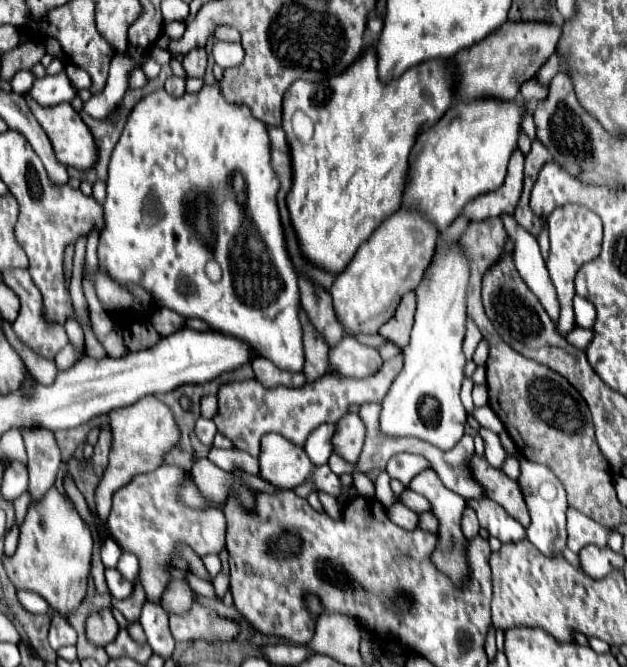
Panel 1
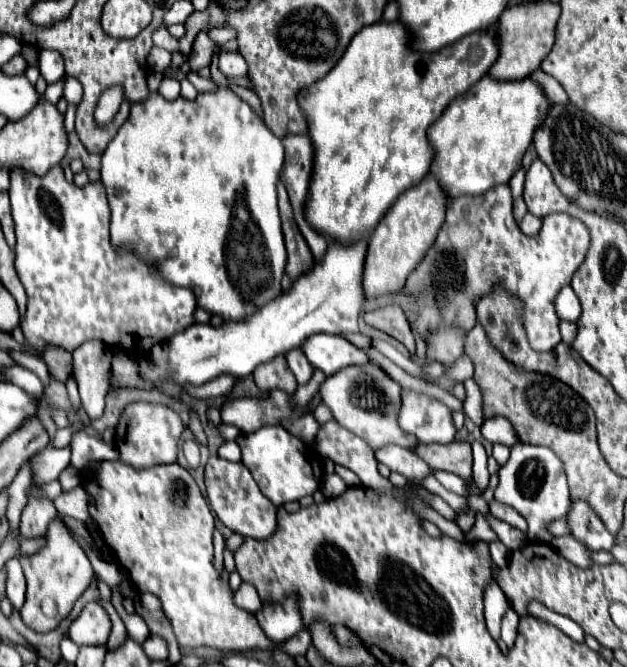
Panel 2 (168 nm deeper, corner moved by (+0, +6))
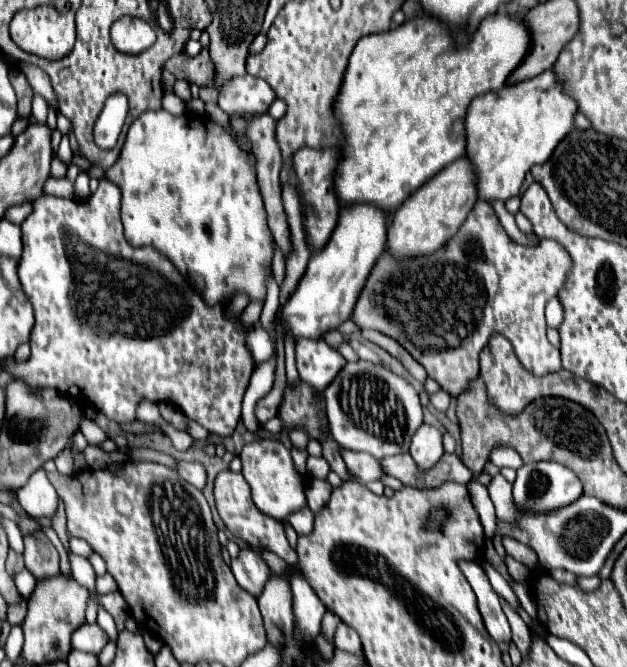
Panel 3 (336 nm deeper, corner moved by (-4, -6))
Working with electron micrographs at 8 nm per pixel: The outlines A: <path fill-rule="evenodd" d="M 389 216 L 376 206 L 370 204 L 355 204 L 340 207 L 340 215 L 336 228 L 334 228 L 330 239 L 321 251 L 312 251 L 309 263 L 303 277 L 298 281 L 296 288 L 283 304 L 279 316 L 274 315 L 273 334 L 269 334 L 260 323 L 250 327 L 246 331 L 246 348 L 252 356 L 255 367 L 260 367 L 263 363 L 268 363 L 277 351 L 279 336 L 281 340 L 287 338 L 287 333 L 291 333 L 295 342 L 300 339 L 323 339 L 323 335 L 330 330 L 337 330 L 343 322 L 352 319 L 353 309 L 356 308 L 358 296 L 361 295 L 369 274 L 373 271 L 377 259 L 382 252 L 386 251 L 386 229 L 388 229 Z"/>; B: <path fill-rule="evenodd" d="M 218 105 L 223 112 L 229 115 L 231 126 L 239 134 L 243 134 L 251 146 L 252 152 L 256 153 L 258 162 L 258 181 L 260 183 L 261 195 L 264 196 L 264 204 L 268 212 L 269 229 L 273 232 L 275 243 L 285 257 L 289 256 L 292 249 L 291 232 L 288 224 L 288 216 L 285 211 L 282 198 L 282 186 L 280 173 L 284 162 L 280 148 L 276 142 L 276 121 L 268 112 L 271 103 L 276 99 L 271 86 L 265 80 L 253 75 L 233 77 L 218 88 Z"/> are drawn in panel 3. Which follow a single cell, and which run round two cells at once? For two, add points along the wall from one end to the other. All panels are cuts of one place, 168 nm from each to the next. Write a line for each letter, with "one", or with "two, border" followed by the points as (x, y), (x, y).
A: one
B: two, border (266, 113), (247, 114), (229, 115)

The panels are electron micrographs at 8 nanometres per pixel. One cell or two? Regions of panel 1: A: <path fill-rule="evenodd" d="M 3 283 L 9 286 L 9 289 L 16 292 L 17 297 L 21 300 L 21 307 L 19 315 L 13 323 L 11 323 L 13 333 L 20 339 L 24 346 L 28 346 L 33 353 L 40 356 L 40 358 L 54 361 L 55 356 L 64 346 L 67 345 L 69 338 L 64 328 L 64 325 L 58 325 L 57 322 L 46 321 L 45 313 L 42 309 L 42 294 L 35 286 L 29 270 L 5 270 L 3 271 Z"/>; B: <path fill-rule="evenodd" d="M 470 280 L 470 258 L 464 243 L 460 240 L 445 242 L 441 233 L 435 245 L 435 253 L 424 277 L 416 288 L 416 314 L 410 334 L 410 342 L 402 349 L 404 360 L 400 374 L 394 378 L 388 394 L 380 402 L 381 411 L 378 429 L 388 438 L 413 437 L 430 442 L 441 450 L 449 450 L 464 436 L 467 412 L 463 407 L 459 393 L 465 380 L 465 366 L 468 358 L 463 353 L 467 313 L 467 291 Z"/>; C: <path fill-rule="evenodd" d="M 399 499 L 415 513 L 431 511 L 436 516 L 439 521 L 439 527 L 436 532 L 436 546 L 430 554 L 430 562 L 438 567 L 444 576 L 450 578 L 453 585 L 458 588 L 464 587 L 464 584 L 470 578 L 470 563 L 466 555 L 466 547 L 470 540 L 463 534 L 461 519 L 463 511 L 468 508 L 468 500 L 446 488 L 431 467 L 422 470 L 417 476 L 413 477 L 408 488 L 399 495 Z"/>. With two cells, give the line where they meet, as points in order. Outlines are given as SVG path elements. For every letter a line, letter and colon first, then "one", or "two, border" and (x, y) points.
A: one
B: one
C: two, border (408, 488), (410, 487), (422, 495), (427, 500), (431, 510)

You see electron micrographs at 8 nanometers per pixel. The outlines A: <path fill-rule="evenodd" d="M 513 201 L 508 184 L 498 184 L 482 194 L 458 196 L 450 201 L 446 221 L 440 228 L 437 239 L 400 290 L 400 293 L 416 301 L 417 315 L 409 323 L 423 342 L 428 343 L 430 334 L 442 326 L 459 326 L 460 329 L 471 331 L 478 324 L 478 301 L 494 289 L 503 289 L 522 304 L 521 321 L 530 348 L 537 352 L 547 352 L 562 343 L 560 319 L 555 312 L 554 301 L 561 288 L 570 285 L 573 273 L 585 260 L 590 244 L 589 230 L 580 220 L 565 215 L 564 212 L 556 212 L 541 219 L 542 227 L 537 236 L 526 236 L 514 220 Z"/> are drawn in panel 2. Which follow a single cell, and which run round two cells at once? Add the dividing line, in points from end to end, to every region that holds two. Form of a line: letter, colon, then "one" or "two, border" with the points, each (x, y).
A: one

